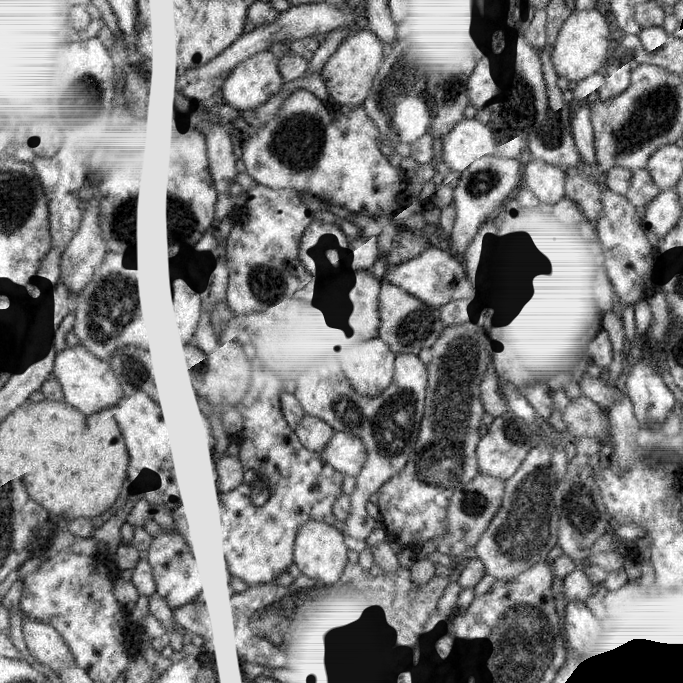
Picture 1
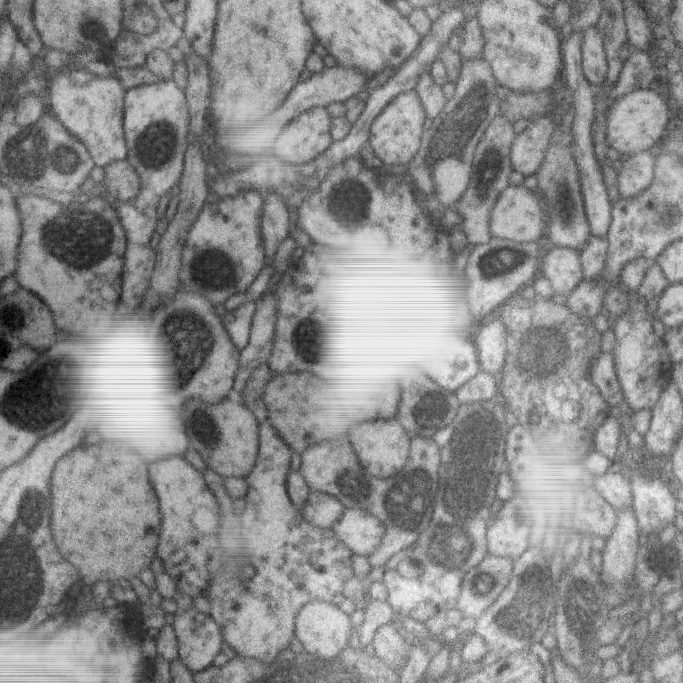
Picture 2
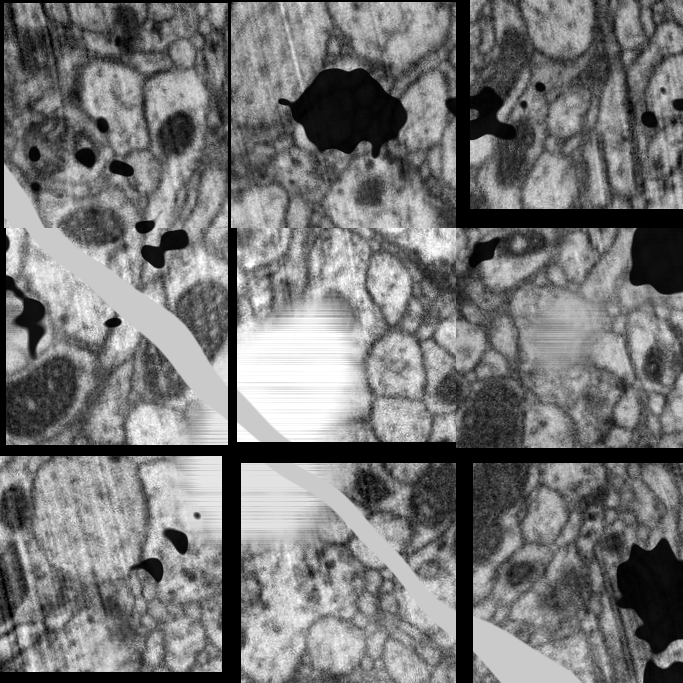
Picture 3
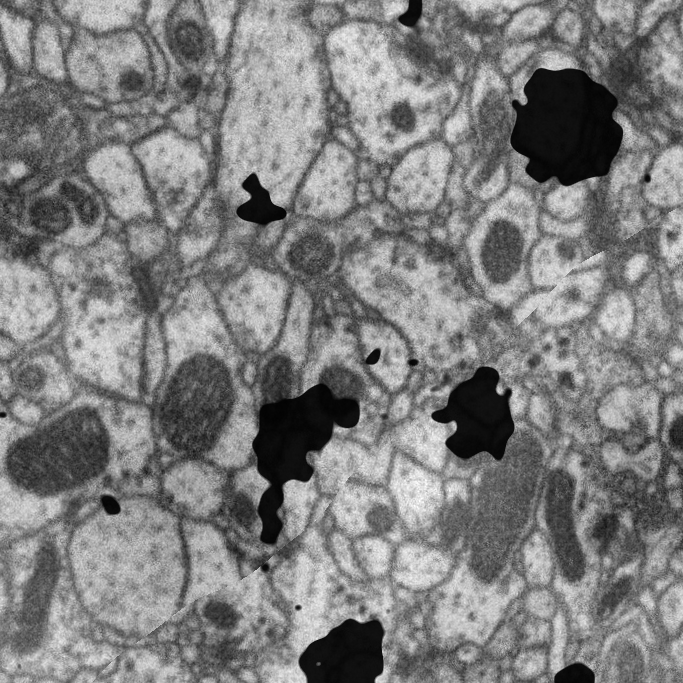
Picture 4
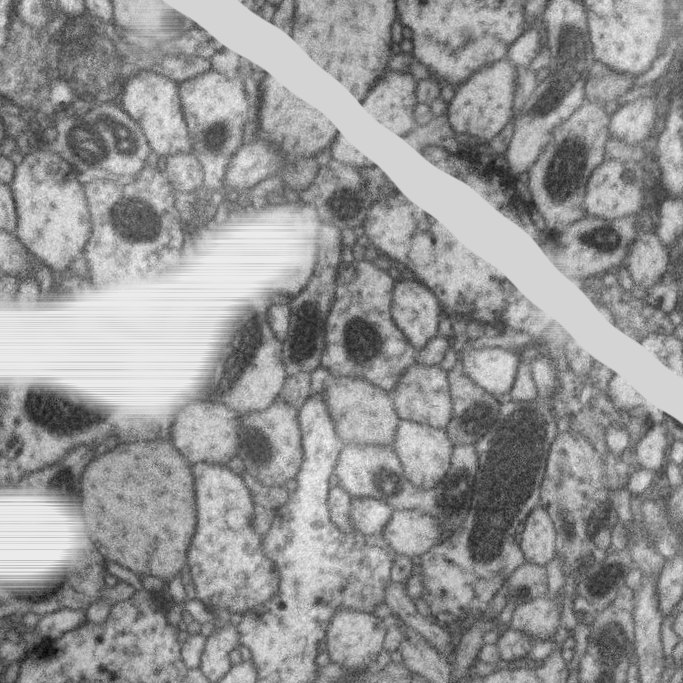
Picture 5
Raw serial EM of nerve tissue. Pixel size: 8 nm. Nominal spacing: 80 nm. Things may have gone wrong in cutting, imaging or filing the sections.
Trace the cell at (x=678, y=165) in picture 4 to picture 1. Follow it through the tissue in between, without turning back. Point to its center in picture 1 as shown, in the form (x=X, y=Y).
(x=581, y=45)

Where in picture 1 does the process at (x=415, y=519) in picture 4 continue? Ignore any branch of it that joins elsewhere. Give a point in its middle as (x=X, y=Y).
(x=371, y=367)

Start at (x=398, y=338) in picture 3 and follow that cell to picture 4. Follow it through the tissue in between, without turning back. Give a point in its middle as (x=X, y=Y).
(x=426, y=435)

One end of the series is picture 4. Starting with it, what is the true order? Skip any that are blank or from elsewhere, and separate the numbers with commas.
4, 5, 3, 2, 1

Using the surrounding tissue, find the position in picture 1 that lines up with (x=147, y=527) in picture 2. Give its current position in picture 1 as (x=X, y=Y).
(x=120, y=469)

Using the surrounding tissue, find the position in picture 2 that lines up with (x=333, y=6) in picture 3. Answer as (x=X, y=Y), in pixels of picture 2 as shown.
(x=314, y=21)

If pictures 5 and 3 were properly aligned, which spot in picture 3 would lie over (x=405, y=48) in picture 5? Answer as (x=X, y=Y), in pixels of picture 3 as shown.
(x=343, y=57)

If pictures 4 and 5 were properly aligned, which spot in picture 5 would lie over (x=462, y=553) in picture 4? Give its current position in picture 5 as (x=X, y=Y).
(x=465, y=521)

